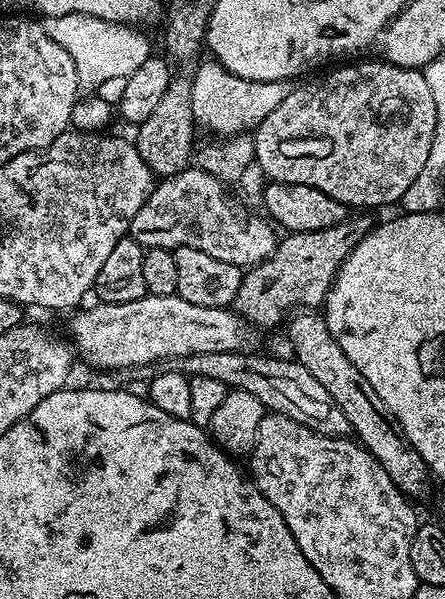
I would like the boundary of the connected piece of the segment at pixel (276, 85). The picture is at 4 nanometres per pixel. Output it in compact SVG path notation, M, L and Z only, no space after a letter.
M205 60L200 63L196 78L192 84L191 104L194 121L201 127L215 133L213 135L223 138L242 135L256 129L257 125L266 119L271 112L287 100L292 90L290 81L249 81L227 72L215 60Z

